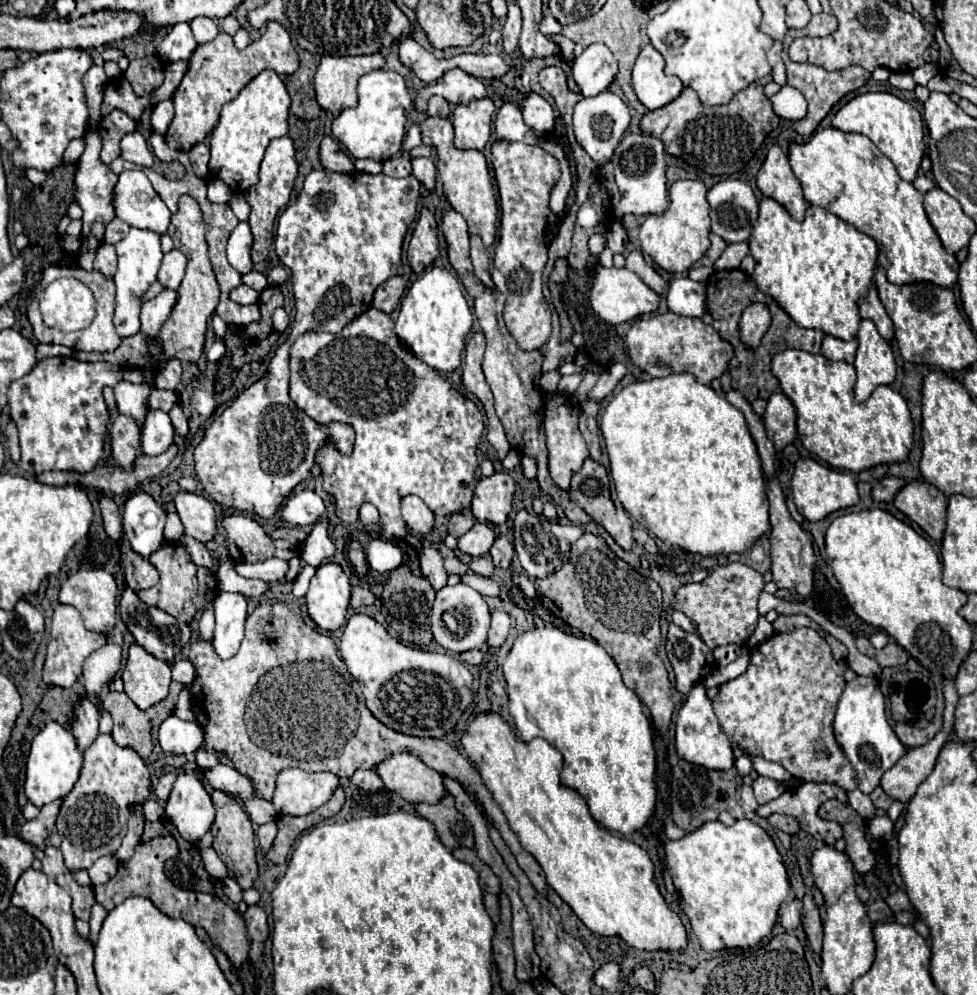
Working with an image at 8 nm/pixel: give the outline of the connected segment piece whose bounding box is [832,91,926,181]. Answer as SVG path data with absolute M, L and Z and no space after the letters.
M862 93L850 99L832 119L832 125L846 133L862 133L866 135L896 167L898 175L904 181L914 181L920 169L920 161L924 157L924 133L922 133L922 117L918 109L910 103L898 99L892 93Z

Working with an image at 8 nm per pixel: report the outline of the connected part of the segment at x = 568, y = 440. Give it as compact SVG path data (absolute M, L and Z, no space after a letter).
M558 395L556 399L548 401L544 405L544 431L546 431L546 447L548 447L548 467L550 467L550 475L554 479L554 483L568 491L570 489L570 479L576 471L580 471L584 459L588 457L588 447L582 439L582 433L578 429L578 405L566 397L566 395Z

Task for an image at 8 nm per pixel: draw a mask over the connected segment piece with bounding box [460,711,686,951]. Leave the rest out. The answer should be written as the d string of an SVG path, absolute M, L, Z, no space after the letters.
M496 711L480 713L472 719L466 733L460 737L460 745L468 759L478 769L482 783L492 793L494 801L500 805L502 813L508 819L510 829L518 835L520 845L536 857L540 867L546 873L548 885L572 907L580 921L594 931L596 935L618 935L630 947L654 951L654 949L682 949L686 947L686 929L680 917L666 905L654 883L654 865L648 853L618 835L612 835L608 829L600 827L586 805L586 799L560 783L562 755L548 745L544 739L532 739L530 743L520 741L510 723Z

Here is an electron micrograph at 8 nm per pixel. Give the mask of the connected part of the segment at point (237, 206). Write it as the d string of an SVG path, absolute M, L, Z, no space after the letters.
M234 195L230 199L230 207L234 211L234 215L238 217L238 221L246 221L248 215L250 215L250 205L246 203L246 199L242 195Z

